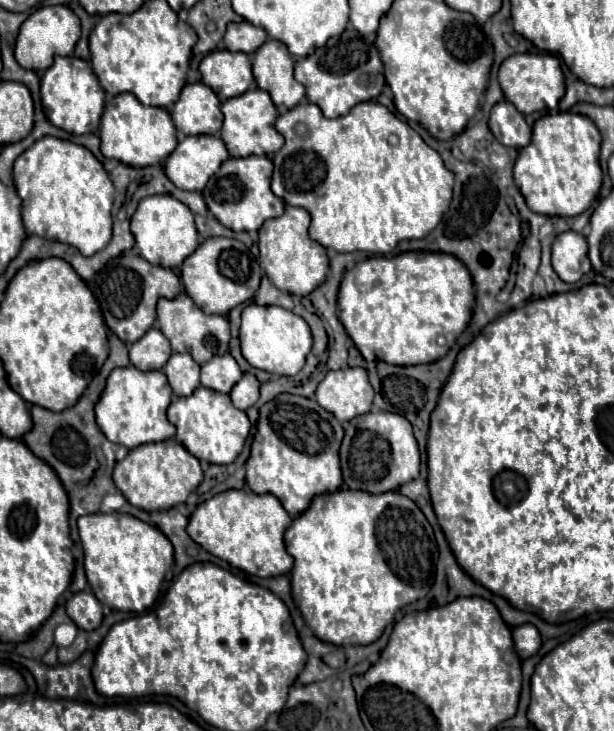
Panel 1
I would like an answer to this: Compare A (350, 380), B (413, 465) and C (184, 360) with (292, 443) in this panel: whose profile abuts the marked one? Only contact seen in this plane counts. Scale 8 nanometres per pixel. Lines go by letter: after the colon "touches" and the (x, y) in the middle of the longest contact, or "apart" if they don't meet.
A: touches (328, 411)
B: touches (339, 454)
C: apart

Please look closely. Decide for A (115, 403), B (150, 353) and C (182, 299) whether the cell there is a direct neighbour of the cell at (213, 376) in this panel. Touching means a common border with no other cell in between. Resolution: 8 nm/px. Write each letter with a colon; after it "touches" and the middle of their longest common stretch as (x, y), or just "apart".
A: apart
B: apart
C: touches (213, 357)

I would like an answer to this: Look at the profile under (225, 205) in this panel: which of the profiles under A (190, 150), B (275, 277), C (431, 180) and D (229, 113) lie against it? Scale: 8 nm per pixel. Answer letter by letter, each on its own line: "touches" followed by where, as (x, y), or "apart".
A: touches (213, 174)
B: touches (271, 218)
C: touches (270, 184)
D: touches (250, 155)

